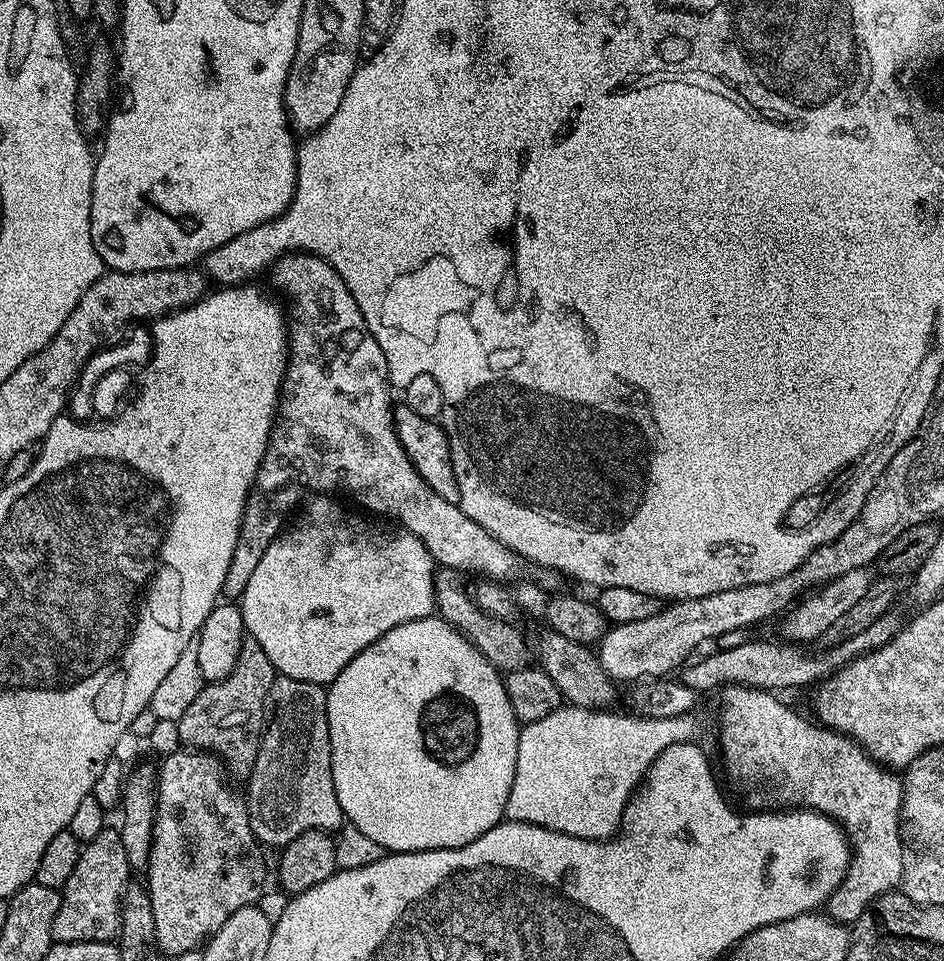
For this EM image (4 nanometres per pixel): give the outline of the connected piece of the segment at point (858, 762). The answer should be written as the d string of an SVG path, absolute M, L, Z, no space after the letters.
M728 684L720 694L720 756L724 759L729 778L756 788L758 795L776 803L773 805L796 805L804 810L820 812L843 827L850 845L850 863L842 882L834 894L830 894L826 912L839 924L855 924L879 896L899 889L904 878L906 845L900 835L900 807L904 801L901 777L893 769L879 764L849 736L833 732L811 719L803 720L790 705L783 704L776 697L779 695L775 691L747 688L745 684Z

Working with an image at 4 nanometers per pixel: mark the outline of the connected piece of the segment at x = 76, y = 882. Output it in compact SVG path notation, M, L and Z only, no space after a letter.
M106 826L98 838L87 841L80 849L78 866L60 892L58 914L54 918L52 938L57 944L111 941L119 933L121 903L130 887L130 871L125 847L115 827Z

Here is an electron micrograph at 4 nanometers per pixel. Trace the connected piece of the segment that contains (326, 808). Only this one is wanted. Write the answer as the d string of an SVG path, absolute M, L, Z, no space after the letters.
M277 675L268 691L258 758L246 784L250 826L261 845L283 846L306 830L331 833L345 823L332 777L328 693L321 685Z

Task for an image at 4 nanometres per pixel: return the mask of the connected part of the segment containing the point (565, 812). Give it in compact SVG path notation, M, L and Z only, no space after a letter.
M561 706L538 722L523 725L514 782L504 807L507 819L537 824L583 840L615 837L629 798L658 754L675 744L697 739L692 714L670 718L627 715Z

